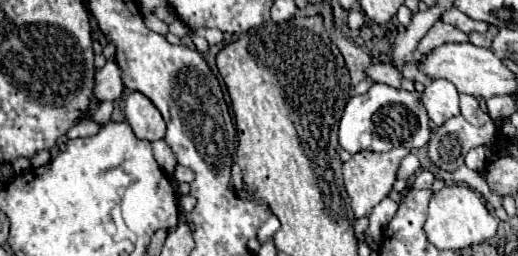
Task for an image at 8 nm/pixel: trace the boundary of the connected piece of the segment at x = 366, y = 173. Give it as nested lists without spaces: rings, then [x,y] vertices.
[[[398,146],[398,148],[388,150],[388,152],[362,150],[362,152],[354,154],[348,162],[344,162],[344,186],[346,186],[346,192],[350,196],[350,206],[352,206],[356,218],[368,216],[372,212],[372,208],[382,198],[388,196],[388,192],[392,190],[392,184],[396,180],[396,170],[406,154],[408,154],[408,150],[404,146]]]

